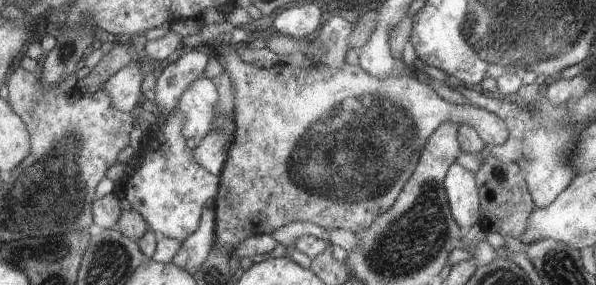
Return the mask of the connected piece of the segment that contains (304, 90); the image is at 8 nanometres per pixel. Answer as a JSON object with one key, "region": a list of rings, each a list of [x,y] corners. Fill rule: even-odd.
{"region":[[[221,43],[219,55],[225,59],[225,71],[231,73],[237,89],[237,135],[227,153],[229,161],[221,173],[221,191],[215,199],[217,245],[219,251],[225,251],[227,255],[233,255],[241,241],[261,233],[273,235],[295,221],[319,223],[329,231],[357,231],[371,227],[379,215],[393,205],[395,197],[405,187],[405,181],[411,179],[427,139],[447,121],[473,127],[485,147],[503,145],[509,139],[505,121],[495,113],[467,103],[449,103],[437,97],[427,81],[419,83],[405,73],[381,79],[361,65],[349,63],[343,63],[343,67],[337,69],[313,63],[303,69],[283,63],[271,69],[261,69],[243,61],[239,45],[231,43]],[[329,207],[337,207],[337,213],[329,215]]]}

